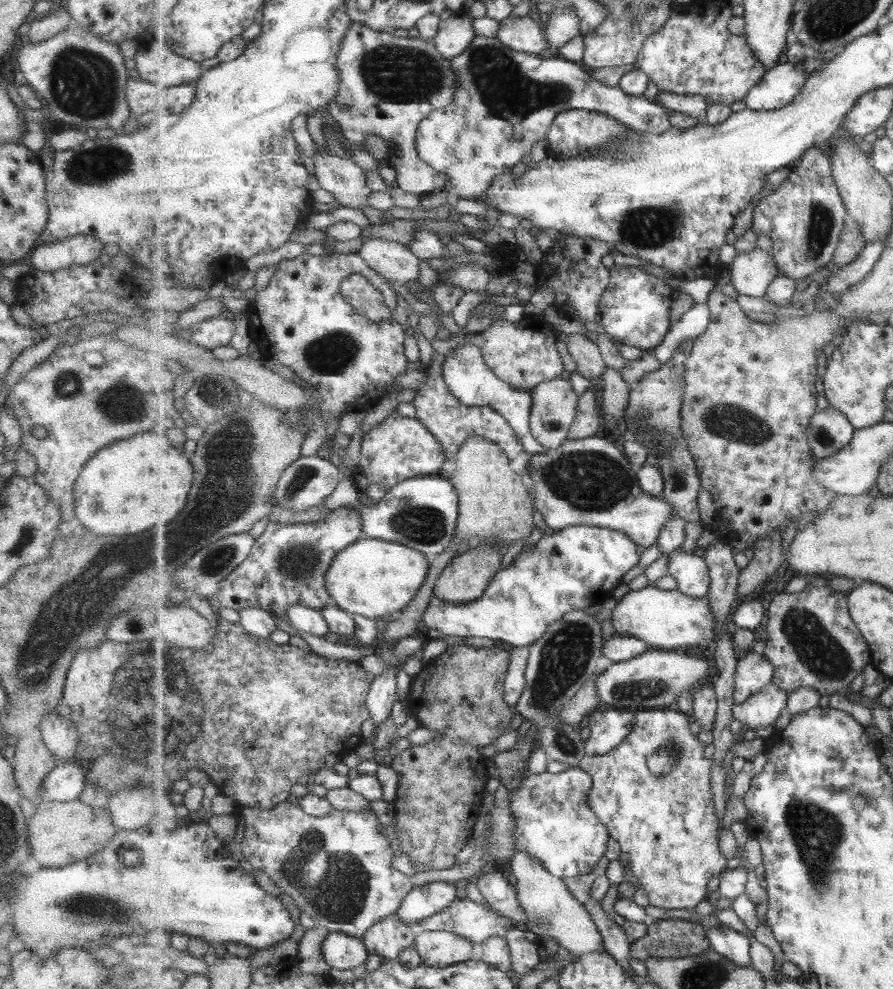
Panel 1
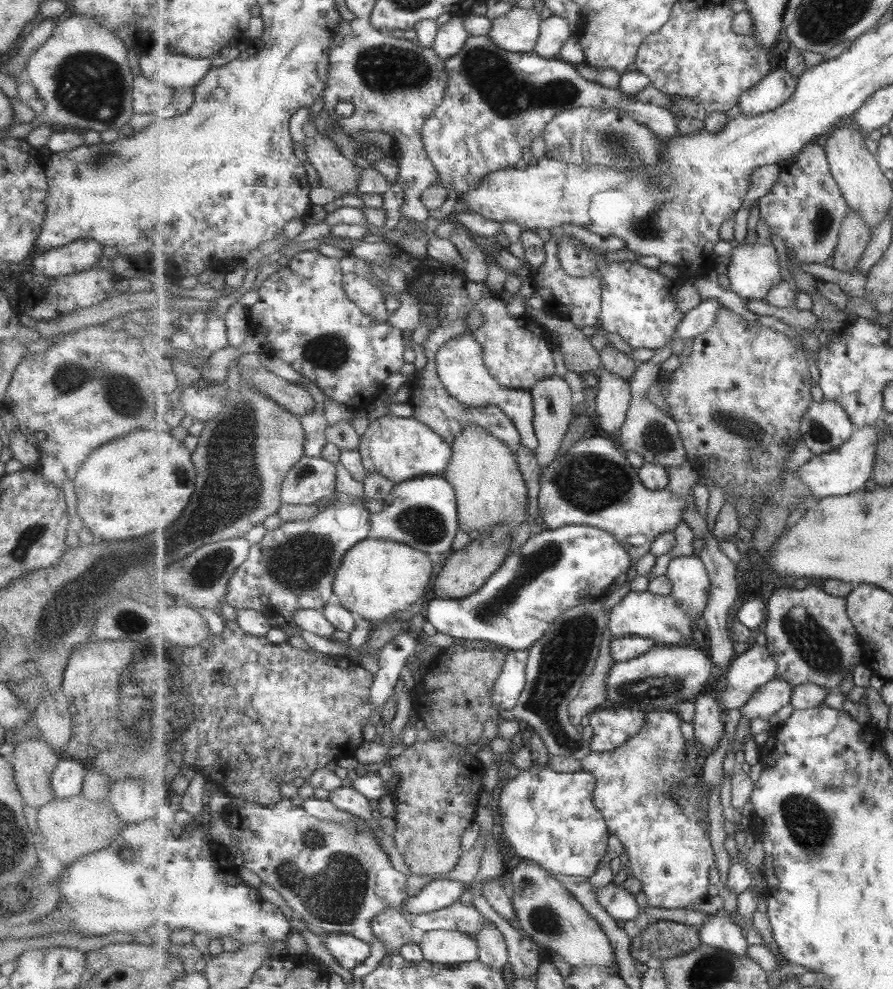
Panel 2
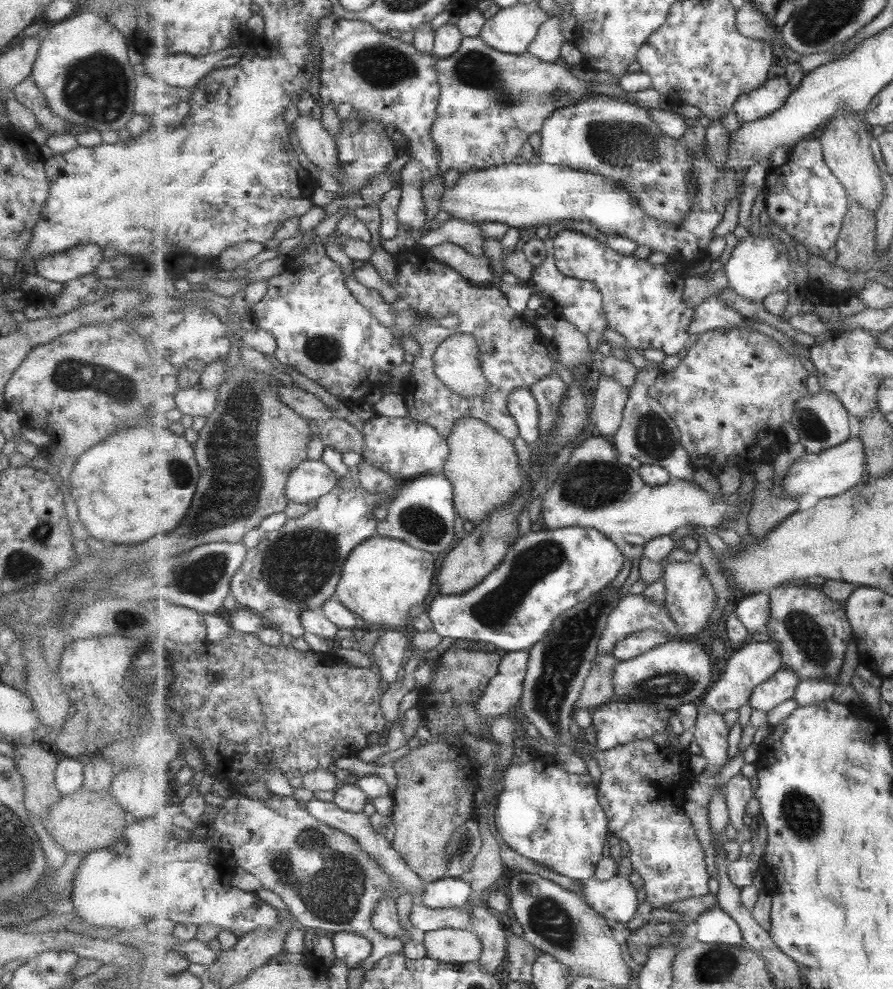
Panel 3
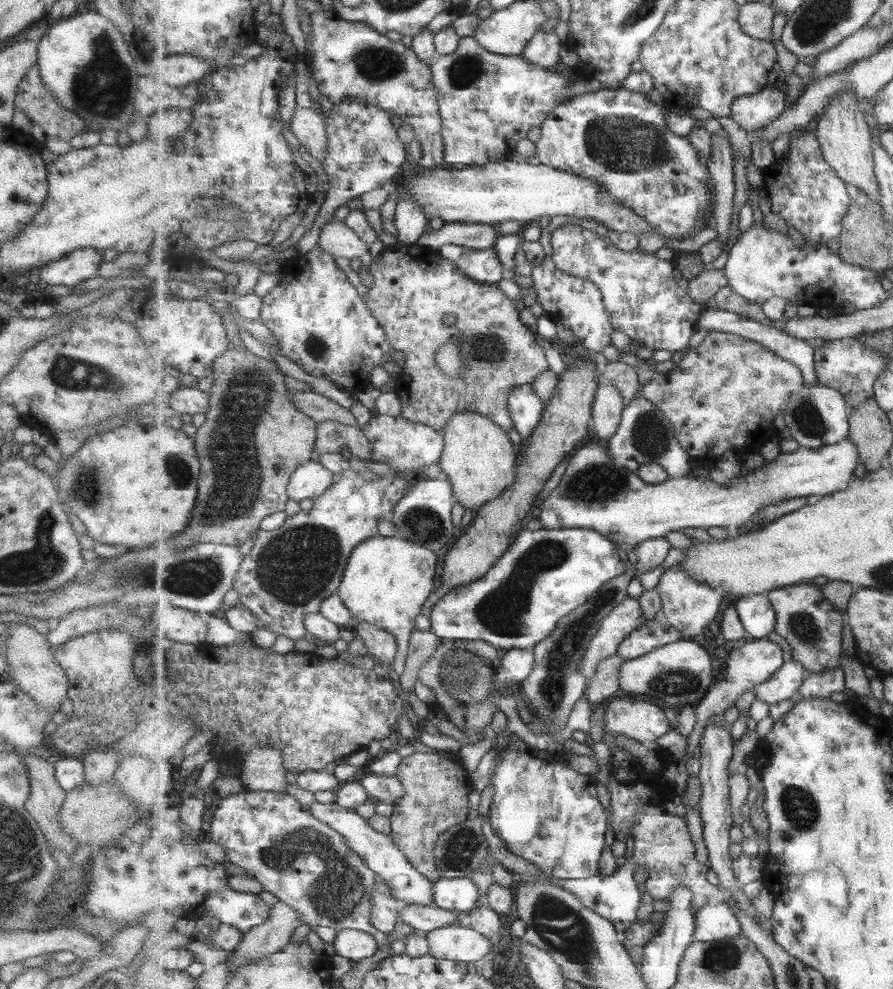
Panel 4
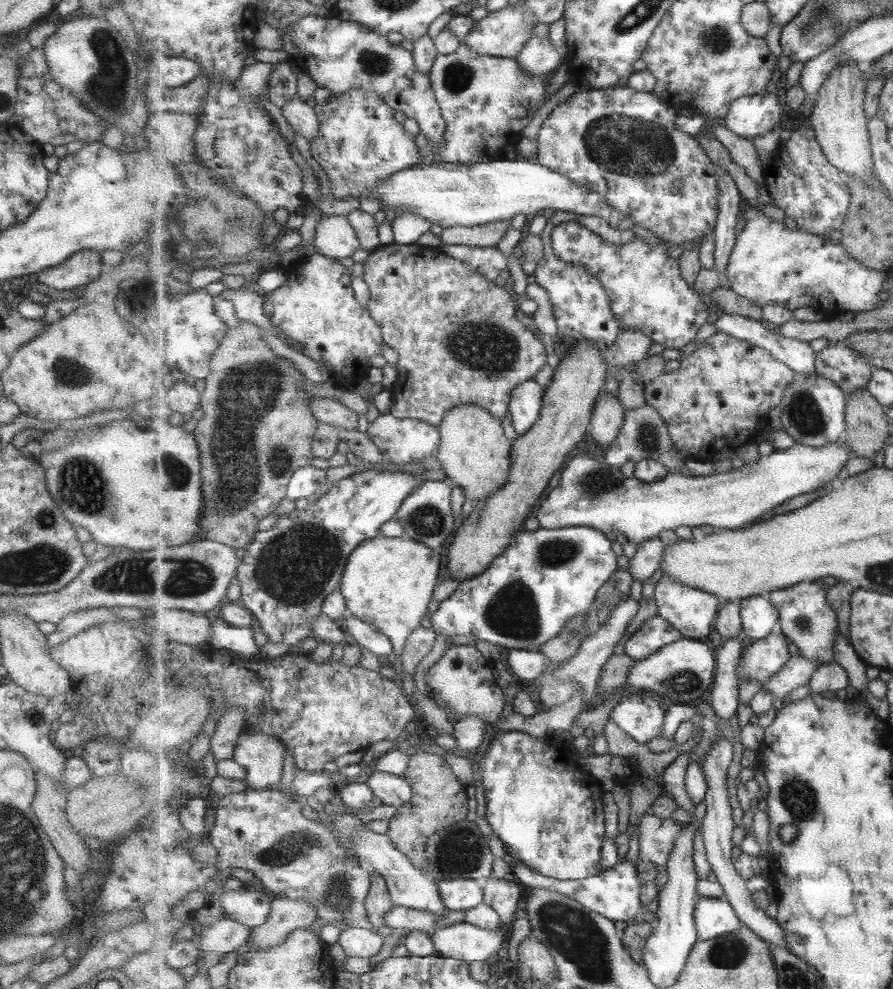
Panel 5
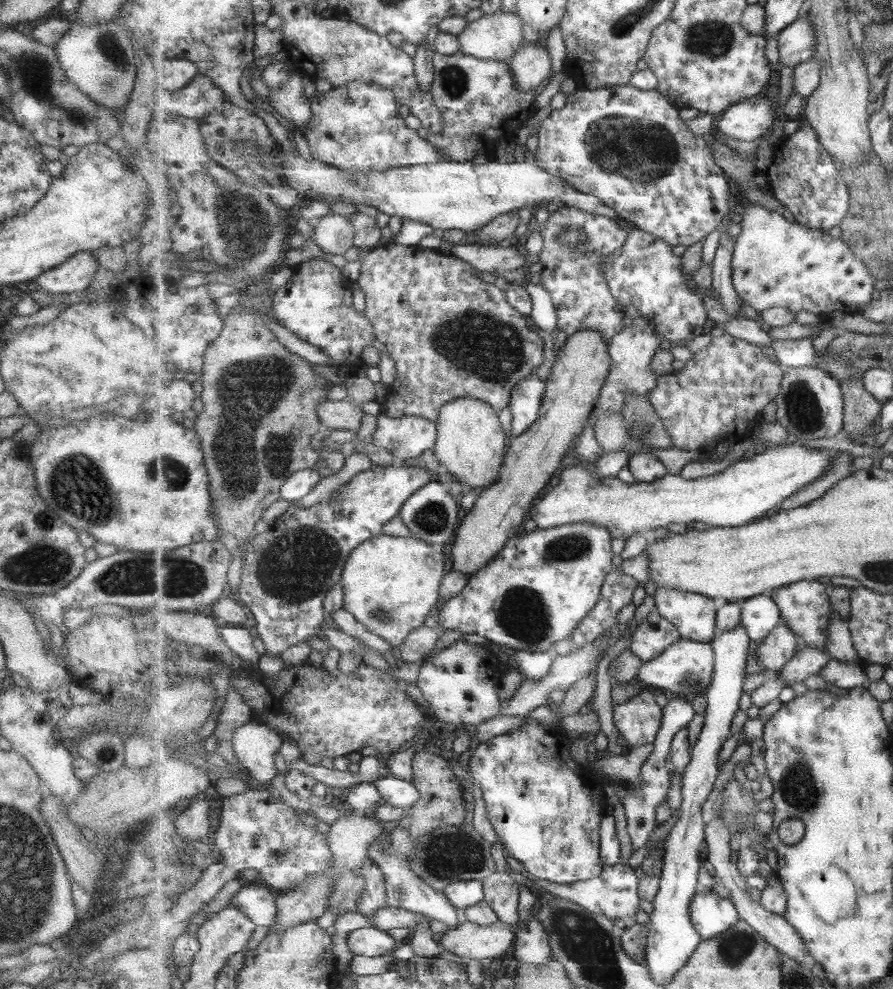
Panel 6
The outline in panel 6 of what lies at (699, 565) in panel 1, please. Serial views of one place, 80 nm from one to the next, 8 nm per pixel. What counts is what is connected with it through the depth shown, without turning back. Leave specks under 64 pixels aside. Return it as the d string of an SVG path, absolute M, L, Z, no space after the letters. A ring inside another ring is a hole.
M657 588L654 598L654 611L669 620L684 639L711 643L717 636L715 600L675 588Z

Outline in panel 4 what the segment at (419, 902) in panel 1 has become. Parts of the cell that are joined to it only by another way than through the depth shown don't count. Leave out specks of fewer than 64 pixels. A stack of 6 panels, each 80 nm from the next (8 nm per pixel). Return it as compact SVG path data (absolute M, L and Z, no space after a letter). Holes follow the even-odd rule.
M441 878L433 883L434 904L448 911L470 913L480 897L472 878Z

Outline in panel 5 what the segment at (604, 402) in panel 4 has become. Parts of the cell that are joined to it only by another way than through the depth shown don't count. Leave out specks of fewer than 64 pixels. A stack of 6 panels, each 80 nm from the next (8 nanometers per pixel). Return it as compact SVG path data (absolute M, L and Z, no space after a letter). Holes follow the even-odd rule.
M604 391L595 404L590 432L596 442L607 448L620 433L627 410L621 399Z

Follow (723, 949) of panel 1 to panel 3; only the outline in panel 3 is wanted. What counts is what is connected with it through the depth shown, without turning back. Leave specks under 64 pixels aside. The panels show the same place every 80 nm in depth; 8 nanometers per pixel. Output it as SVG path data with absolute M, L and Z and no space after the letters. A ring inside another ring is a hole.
M717 904L705 910L696 919L698 924L697 940L705 944L728 944L742 946L745 944L740 924Z

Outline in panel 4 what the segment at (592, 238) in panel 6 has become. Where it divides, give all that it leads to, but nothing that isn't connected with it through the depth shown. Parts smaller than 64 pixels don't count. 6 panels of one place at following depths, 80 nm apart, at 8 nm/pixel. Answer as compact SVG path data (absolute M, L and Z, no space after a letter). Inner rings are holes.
M554 216L548 226L541 231L541 237L539 238L540 244L547 252L547 259L543 264L534 267L533 276L531 277L533 287L538 293L538 302L556 319L559 331L561 329L567 329L575 332L581 346L583 346L585 350L588 350L588 353L596 363L596 368L598 368L600 374L603 376L609 362L603 358L601 352L603 352L607 346L611 346L611 336L609 334L613 334L615 328L612 324L612 318L607 312L601 289L590 278L573 276L572 274L567 274L559 270L554 262L554 248L552 246L554 232L565 225L577 225L587 230L597 232L606 239L610 239L615 246L622 247L622 249L627 252L633 252L633 250L635 250L637 236L615 232L607 228L603 223L589 218Z

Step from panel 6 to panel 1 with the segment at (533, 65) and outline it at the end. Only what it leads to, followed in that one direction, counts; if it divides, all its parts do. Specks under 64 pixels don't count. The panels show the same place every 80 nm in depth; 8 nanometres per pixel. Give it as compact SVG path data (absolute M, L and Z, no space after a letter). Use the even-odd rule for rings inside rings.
M571 6L566 11L552 12L546 27L548 47L543 56L552 57L554 52L559 51L579 34L581 34L581 18L577 16L574 7Z

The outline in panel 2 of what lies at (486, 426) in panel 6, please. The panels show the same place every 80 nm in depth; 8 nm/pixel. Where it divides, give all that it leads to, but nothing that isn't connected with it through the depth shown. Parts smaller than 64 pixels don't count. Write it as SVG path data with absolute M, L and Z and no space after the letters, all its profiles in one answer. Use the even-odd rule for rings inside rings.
M470 424L458 436L453 446L453 458L443 476L454 485L458 496L458 517L460 529L469 534L476 530L483 532L492 526L500 524L510 526L513 534L518 530L519 526L527 520L527 506L529 506L529 494L527 494L527 486L523 480L523 474L519 470L515 458L513 458L512 450L502 440L496 436L489 434L482 426Z

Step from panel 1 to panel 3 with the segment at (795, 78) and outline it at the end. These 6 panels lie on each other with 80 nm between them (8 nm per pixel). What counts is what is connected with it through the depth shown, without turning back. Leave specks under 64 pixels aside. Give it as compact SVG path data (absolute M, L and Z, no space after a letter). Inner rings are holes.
M785 75L772 77L757 90L741 95L734 112L740 123L757 122L783 108L791 93L791 81Z

